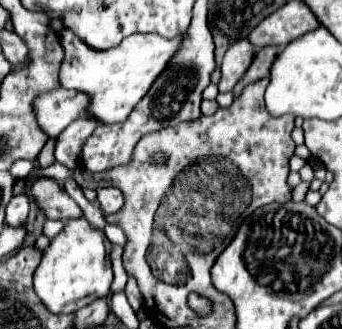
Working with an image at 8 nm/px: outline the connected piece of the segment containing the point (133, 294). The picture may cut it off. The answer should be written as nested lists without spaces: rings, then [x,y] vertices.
[[[128,278],[128,284],[126,284],[126,298],[128,298],[128,302],[130,302],[130,306],[134,308],[134,310],[140,310],[140,306],[142,306],[142,296],[140,296],[140,292],[138,292],[138,286],[136,286],[136,280],[134,278]]]

